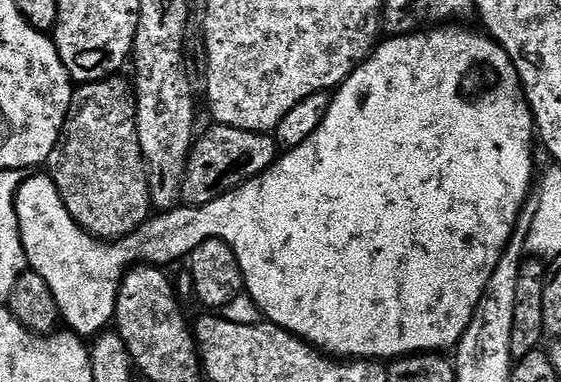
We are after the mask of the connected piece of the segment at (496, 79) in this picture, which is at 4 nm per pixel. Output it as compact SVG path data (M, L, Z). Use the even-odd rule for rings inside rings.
M441 25L435 29L425 29L414 35L394 35L385 38L369 55L368 60L360 66L355 67L348 75L347 79L335 88L332 95L332 104L326 113L326 117L322 121L322 125L318 125L318 129L314 129L314 133L310 133L310 137L306 137L306 141L302 141L302 145L291 148L287 153L281 154L273 163L270 169L266 169L260 174L259 179L251 179L246 181L238 189L234 189L230 193L226 193L222 197L218 197L214 201L210 201L201 207L189 207L181 205L175 207L172 211L161 211L153 214L149 219L141 225L138 229L131 231L129 235L121 235L119 239L105 241L98 239L96 236L90 234L89 231L82 230L74 221L74 217L70 217L70 213L66 209L66 205L62 201L62 197L58 193L58 189L52 184L52 180L44 173L32 173L21 182L19 189L16 191L16 212L18 213L18 225L20 226L20 242L24 246L25 257L27 259L27 266L31 270L38 273L38 277L42 277L42 281L46 281L46 285L50 285L50 293L54 293L54 301L60 310L61 320L66 324L67 330L81 336L81 337L95 337L105 330L115 320L116 317L116 302L118 301L118 293L120 292L120 283L124 280L124 275L127 271L131 271L137 265L165 265L164 263L172 263L175 259L183 260L185 257L192 254L192 251L198 246L202 245L202 241L207 239L221 239L226 241L226 245L230 245L230 249L234 249L234 257L238 257L238 265L242 265L242 277L244 278L244 291L254 300L258 305L261 316L267 322L273 323L274 326L280 326L282 330L296 335L298 338L311 344L320 351L327 353L332 357L343 357L345 360L377 360L377 361L391 361L400 358L401 355L415 355L417 353L440 353L448 347L448 349L455 348L459 343L460 338L464 336L465 329L470 325L470 321L474 317L476 307L480 303L481 297L484 295L486 285L492 276L492 270L498 265L498 261L502 257L502 253L506 249L508 239L512 236L512 230L516 228L516 219L520 215L520 211L524 204L529 202L530 195L528 190L533 190L534 175L532 179L532 170L535 169L536 163L532 160L532 139L534 143L534 120L532 112L528 109L528 98L524 96L524 87L520 83L518 77L518 69L514 69L514 61L510 61L510 57L506 53L506 49L500 46L495 39L489 37L487 34L481 33L479 30L471 31L468 25Z

